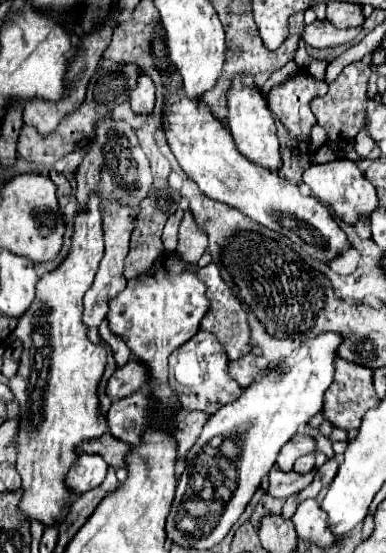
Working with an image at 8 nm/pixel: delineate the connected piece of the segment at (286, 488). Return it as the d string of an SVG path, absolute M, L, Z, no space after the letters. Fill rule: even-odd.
M273 468L269 472L267 494L275 498L287 498L291 494L297 494L305 486L309 486L309 482L313 482L313 476L315 476L315 470L311 470L309 474L295 474L295 472L281 472Z

